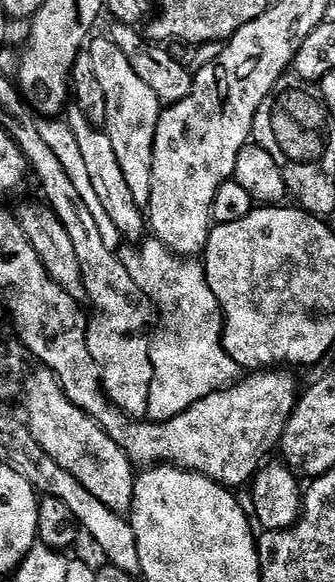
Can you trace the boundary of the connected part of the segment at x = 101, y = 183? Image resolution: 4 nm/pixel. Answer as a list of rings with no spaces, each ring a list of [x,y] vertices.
[[[77,104],[72,105],[66,111],[65,119],[69,128],[77,136],[79,151],[82,153],[83,161],[86,163],[86,170],[89,171],[90,181],[93,183],[98,199],[101,200],[102,207],[105,208],[106,213],[113,220],[114,225],[124,239],[142,239],[149,226],[145,217],[145,210],[144,207],[137,204],[137,200],[133,200],[133,192],[129,188],[129,183],[125,181],[125,175],[121,173],[121,164],[117,160],[117,151],[113,149],[113,140],[109,140],[106,129],[94,126]]]

